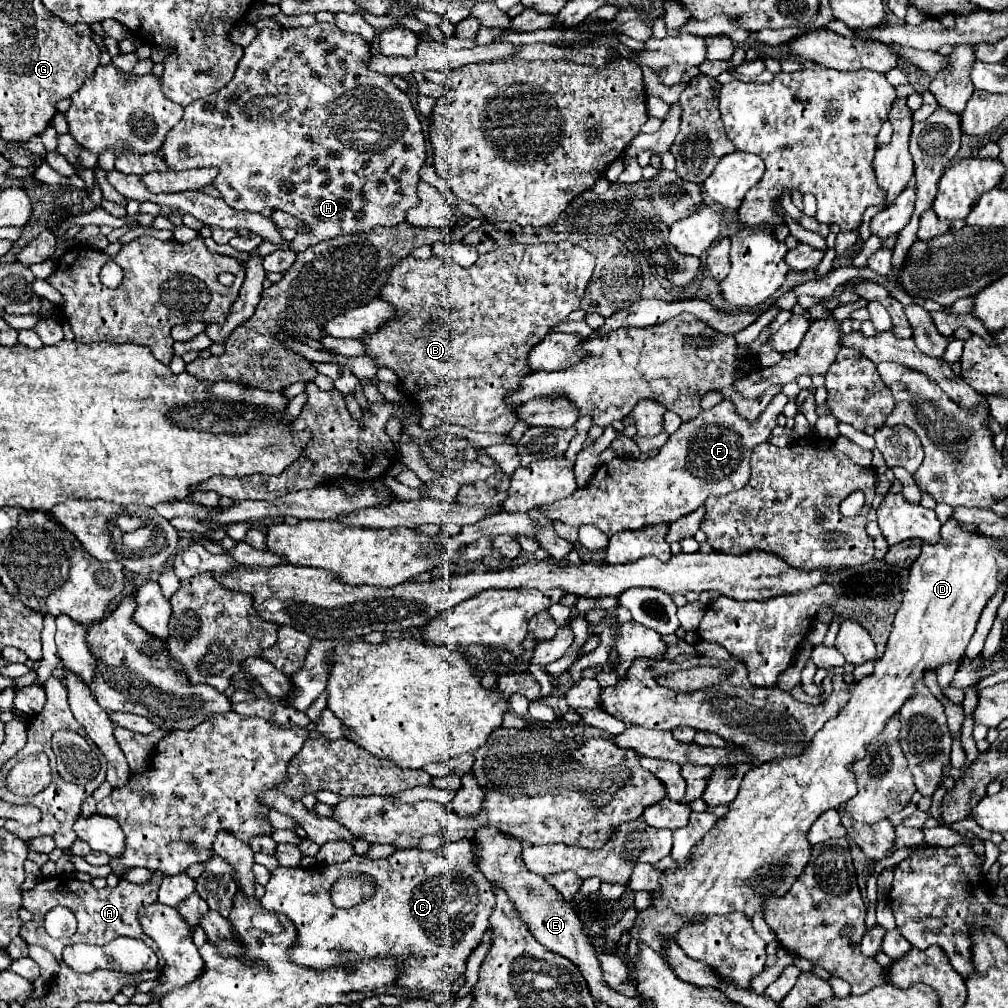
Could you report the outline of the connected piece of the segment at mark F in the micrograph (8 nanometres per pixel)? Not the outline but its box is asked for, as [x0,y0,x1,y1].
[545,394,787,536]

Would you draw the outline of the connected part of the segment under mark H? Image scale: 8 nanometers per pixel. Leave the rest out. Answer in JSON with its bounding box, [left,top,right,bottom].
[161,22,427,252]

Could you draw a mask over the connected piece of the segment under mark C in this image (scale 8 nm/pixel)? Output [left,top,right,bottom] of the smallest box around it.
[261,838,495,996]

